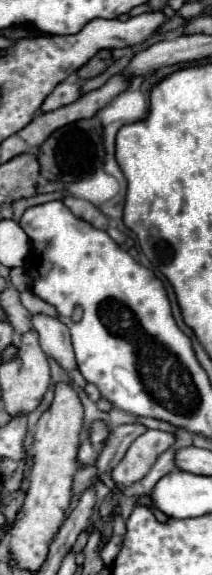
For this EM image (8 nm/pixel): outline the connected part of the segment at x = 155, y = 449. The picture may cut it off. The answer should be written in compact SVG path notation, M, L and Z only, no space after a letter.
M145 431L139 435L131 447L127 449L125 457L119 461L119 465L113 469L113 479L117 483L117 489L123 489L125 485L131 485L147 475L151 465L157 461L157 457L171 447L173 435L165 431Z

